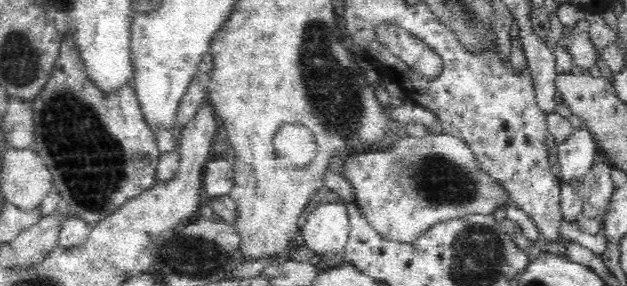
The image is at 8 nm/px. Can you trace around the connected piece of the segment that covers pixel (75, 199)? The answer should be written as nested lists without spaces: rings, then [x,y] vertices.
[[[76,30],[62,32],[54,68],[50,78],[44,83],[43,91],[32,101],[34,117],[34,149],[50,167],[53,185],[62,197],[62,202],[69,205],[77,217],[85,222],[97,224],[105,217],[116,213],[119,207],[131,199],[142,195],[155,183],[155,172],[160,148],[157,146],[157,135],[154,128],[145,118],[138,93],[131,79],[124,81],[120,87],[111,91],[98,87],[88,74],[84,54],[76,42]]]

